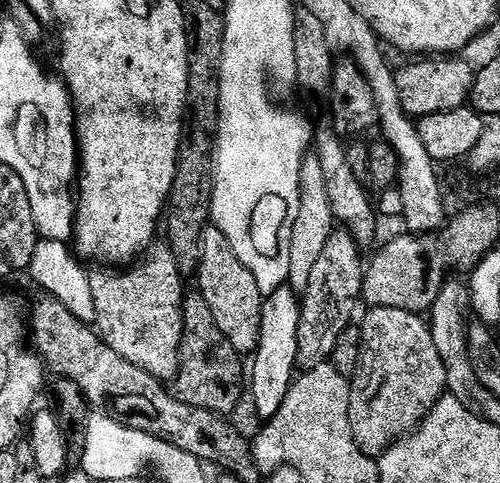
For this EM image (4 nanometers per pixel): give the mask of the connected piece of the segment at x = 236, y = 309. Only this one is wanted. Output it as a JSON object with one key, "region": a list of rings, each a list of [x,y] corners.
{"region":[[[215,227],[205,229],[200,240],[199,277],[198,291],[210,306],[214,323],[218,323],[218,331],[226,335],[230,347],[234,347],[236,353],[255,354],[262,331],[262,307],[265,294],[258,291],[258,283],[254,275],[250,275],[242,259],[234,255],[234,247],[230,247],[230,239],[226,239],[226,235],[222,235],[222,231]]]}

